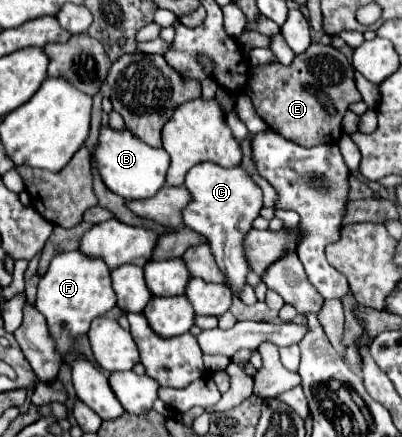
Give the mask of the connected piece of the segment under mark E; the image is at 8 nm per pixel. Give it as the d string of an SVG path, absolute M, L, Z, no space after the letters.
M312 44L302 56L296 56L290 66L270 64L248 70L248 96L258 115L286 140L300 146L334 144L342 136L342 116L350 104L360 102L362 96L354 82L354 68L350 60L334 46Z

